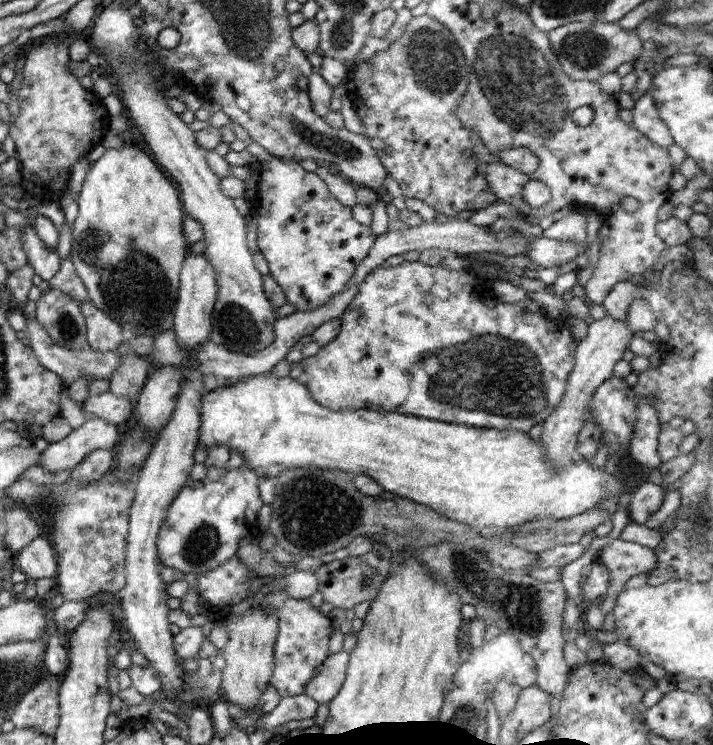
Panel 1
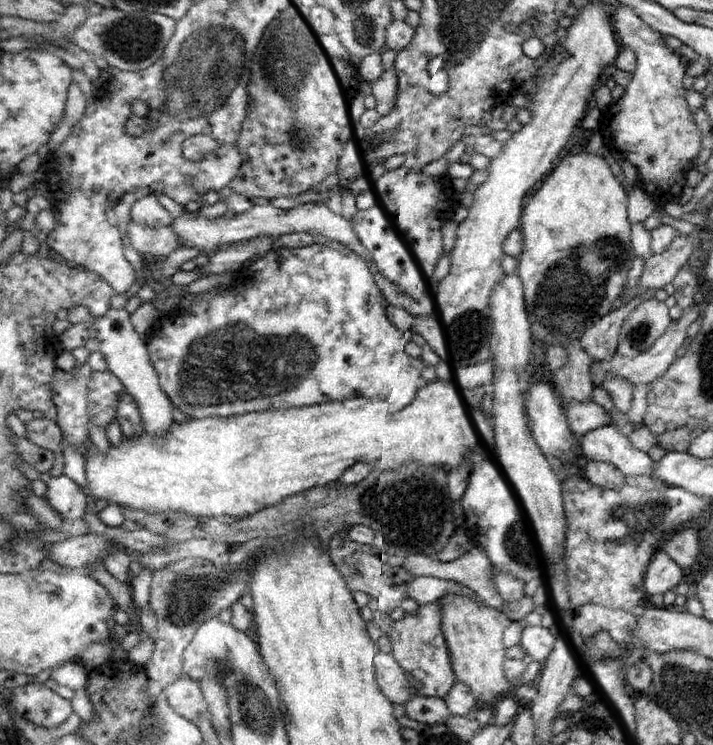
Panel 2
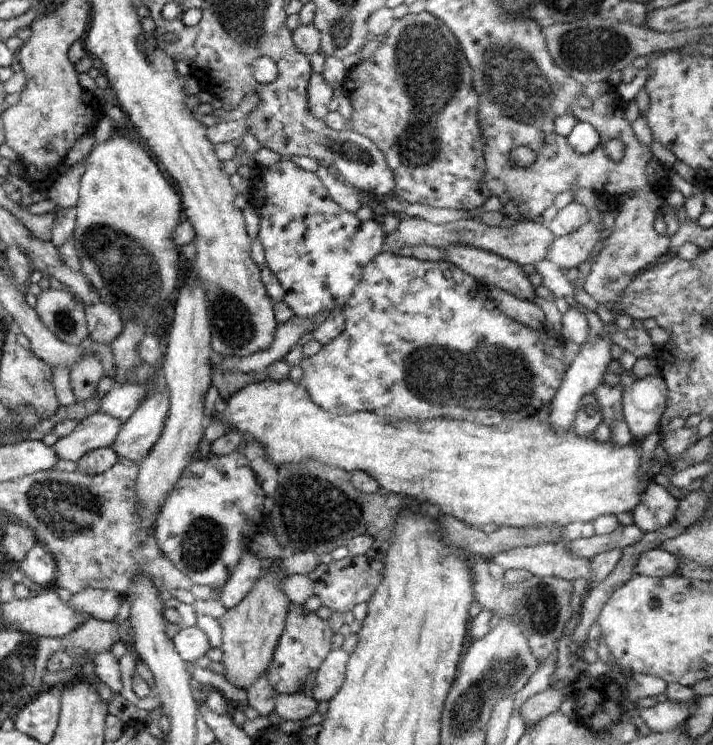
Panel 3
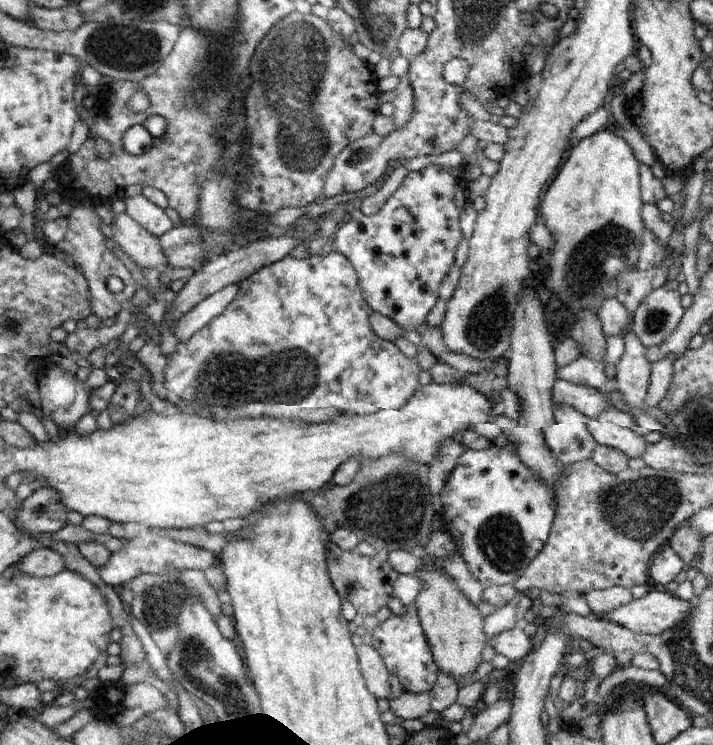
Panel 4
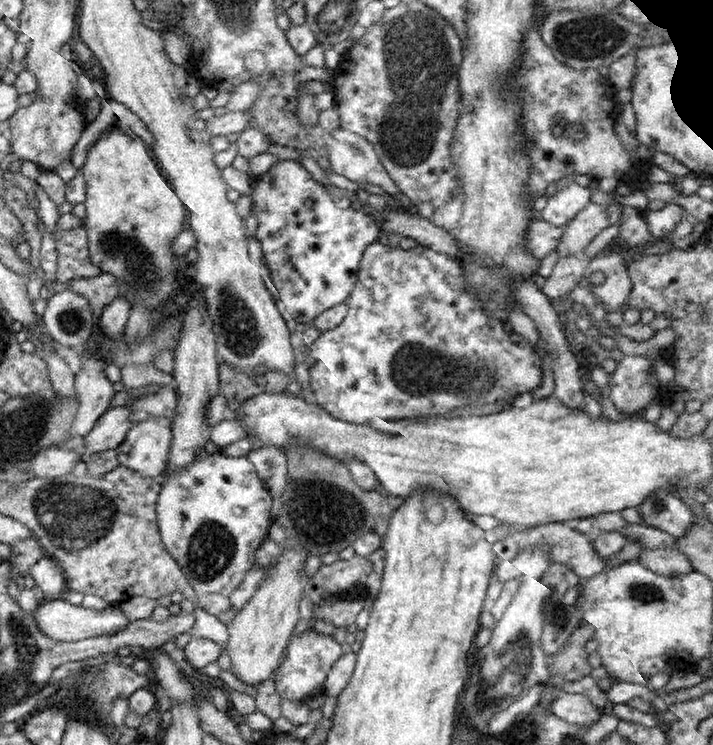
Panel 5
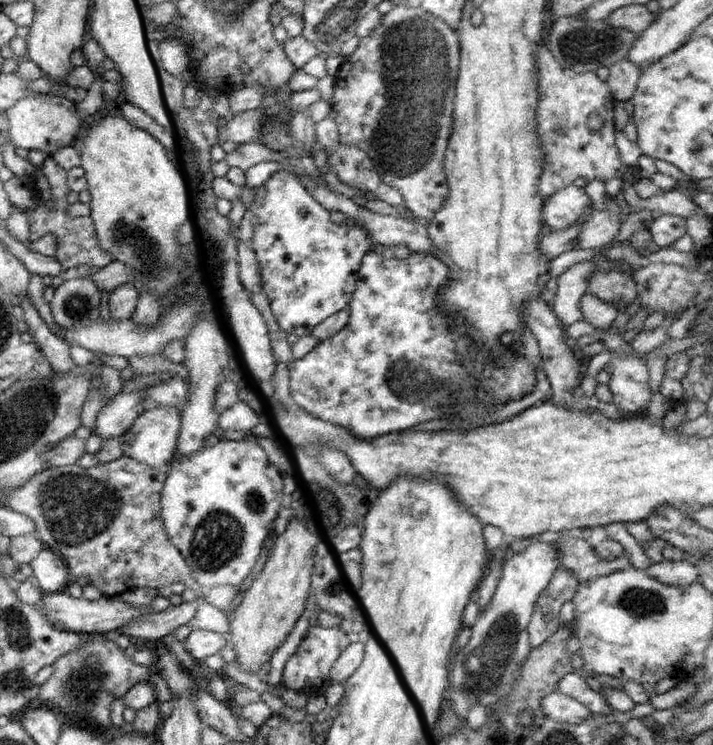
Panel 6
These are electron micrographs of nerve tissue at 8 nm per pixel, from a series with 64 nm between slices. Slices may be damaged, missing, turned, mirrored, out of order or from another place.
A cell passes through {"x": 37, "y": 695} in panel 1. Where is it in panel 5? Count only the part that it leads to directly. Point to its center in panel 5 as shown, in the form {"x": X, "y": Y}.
{"x": 46, "y": 728}

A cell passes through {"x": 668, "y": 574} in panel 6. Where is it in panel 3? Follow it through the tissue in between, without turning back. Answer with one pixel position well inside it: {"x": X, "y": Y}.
{"x": 656, "y": 563}

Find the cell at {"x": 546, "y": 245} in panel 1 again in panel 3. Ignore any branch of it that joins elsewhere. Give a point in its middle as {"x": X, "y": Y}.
{"x": 567, "y": 252}

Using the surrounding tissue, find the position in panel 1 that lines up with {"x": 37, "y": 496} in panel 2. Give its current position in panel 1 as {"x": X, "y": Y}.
{"x": 679, "y": 504}

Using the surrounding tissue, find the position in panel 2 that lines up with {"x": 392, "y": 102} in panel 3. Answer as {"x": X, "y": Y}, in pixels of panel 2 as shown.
{"x": 331, "y": 90}

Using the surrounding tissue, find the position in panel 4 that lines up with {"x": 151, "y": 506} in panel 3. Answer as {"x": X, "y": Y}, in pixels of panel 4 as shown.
{"x": 554, "y": 505}

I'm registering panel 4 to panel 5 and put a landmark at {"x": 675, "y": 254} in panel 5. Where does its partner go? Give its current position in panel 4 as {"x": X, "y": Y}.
{"x": 38, "y": 262}

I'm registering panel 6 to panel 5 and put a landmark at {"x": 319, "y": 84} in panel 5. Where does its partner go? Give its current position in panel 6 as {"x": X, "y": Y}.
{"x": 317, "y": 94}

